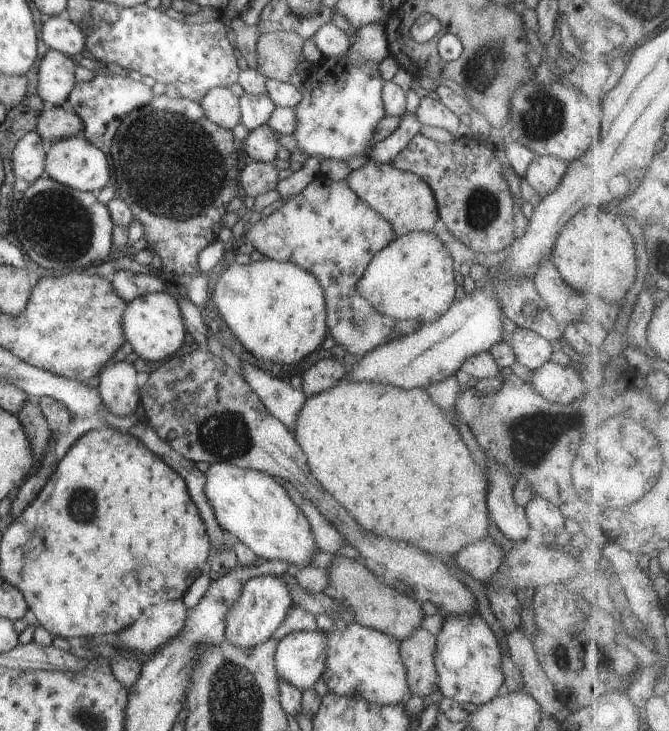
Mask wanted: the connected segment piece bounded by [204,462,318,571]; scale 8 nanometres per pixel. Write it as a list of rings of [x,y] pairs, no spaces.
[[[225,462],[212,463],[204,474],[206,475],[204,494],[209,500],[218,524],[224,531],[229,532],[234,540],[244,543],[250,550],[253,550],[260,561],[285,560],[289,563],[291,571],[311,565],[314,551],[318,548],[306,515],[289,497],[287,490],[272,476],[263,472],[238,468],[236,465]]]

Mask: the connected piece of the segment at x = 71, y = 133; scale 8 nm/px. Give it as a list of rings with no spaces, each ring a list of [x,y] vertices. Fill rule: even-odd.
[[[67,106],[42,109],[36,129],[45,142],[72,137],[84,138],[82,119]]]

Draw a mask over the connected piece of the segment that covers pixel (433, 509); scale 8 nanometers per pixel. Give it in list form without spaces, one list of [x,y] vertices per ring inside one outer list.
[[[342,379],[330,390],[325,390],[306,399],[304,406],[298,413],[293,433],[306,455],[308,466],[314,478],[318,480],[324,490],[334,496],[338,504],[341,504],[364,530],[395,541],[407,542],[421,551],[427,551],[431,555],[443,558],[454,556],[466,545],[489,535],[490,515],[486,496],[489,484],[487,478],[482,473],[480,466],[474,461],[471,451],[464,443],[453,420],[430,398],[425,388],[403,389],[381,382],[348,382],[346,379]]]

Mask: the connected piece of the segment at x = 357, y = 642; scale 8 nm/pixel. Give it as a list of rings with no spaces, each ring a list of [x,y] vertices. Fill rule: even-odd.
[[[348,622],[344,632],[324,632],[327,638],[325,671],[321,679],[339,695],[358,695],[372,704],[408,702],[413,695],[407,683],[407,670],[399,655],[399,640],[375,628]]]

